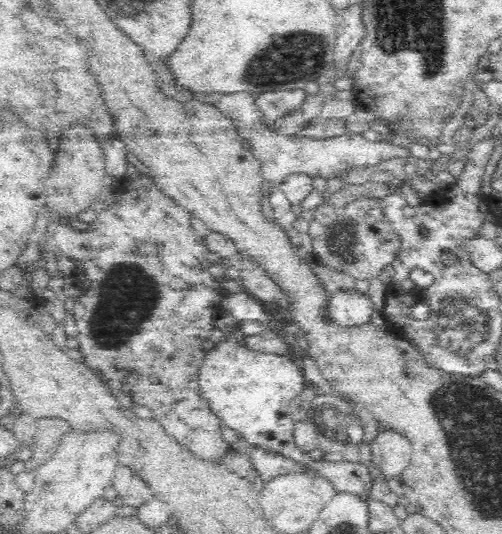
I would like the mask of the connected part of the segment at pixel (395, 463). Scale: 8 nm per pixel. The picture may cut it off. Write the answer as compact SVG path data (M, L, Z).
M385 429L371 447L372 463L380 469L387 479L401 478L402 473L411 466L412 446L404 436Z

